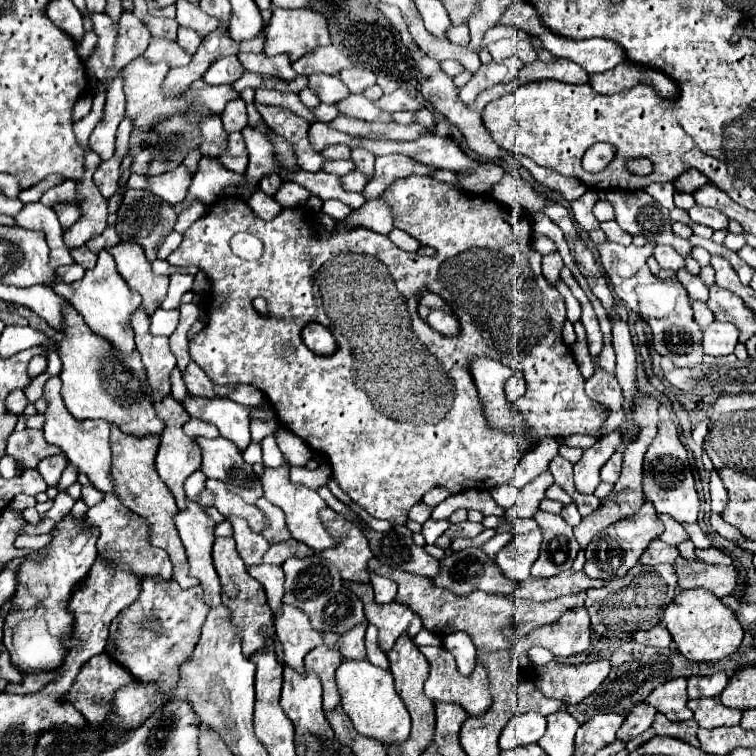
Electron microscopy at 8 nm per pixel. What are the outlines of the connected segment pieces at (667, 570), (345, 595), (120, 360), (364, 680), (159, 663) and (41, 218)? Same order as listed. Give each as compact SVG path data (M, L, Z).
M637 564L633 570L629 570L627 576L617 576L605 586L589 590L585 598L585 608L589 612L591 626L599 636L621 638L645 622L649 624L659 622L665 606L675 598L675 590L677 590L677 576L671 564L657 564L657 566Z
M319 552L307 558L289 558L283 562L285 570L285 604L293 604L299 610L303 610L309 618L315 630L319 632L347 632L355 624L365 622L363 604L361 600L343 584L341 574L329 560L325 560Z
M19 306L19 314L29 320L31 328L45 332L49 338L59 342L59 356L63 362L59 376L63 382L61 394L67 410L75 420L107 420L121 432L137 438L161 434L165 430L165 424L157 418L151 404L151 388L147 384L145 368L137 352L125 356L119 350L111 348L107 340L87 328L83 318L71 306L65 308L65 332L55 332L45 324L45 320L41 320L25 306Z
M341 660L337 668L337 686L341 694L341 706L349 714L353 726L363 736L371 736L383 744L403 742L411 732L409 712L395 692L393 676L389 670L381 670L367 660Z
M143 580L137 600L111 622L107 650L111 658L133 674L135 680L155 682L163 690L169 690L177 684L179 664L189 660L193 646L199 640L199 626L207 612L209 606L203 602L201 586L183 590L173 580Z
M41 202L26 204L15 216L15 220L21 228L45 232L47 244L51 248L51 260L49 260L51 268L57 270L59 266L65 266L65 264L57 264L57 244L63 240L63 228L53 208L43 206Z

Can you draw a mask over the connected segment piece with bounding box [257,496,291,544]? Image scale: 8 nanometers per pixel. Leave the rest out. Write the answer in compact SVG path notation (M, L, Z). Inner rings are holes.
M261 496L259 500L257 500L257 506L267 514L267 518L269 518L269 528L265 528L263 530L263 536L273 544L273 542L281 542L281 540L287 540L287 538L291 538L291 534L289 534L289 530L287 530L287 526L285 526L285 518L283 518L283 512L279 512L279 508L277 506L273 506L273 504L269 504L267 500L265 500L265 496Z

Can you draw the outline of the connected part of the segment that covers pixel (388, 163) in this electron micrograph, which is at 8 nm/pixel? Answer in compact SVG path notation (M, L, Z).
M389 154L389 156L379 156L375 160L375 174L369 180L369 184L365 186L365 198L377 198L381 196L395 180L399 178L407 178L413 174L433 174L435 170L429 166L423 166L419 162L415 162L409 156L403 154Z

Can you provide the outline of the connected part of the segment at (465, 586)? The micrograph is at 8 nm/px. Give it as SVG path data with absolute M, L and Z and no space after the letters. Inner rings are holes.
M469 548L445 556L441 560L439 574L431 580L435 586L453 594L471 594L475 590L511 594L517 586L517 582L509 580L481 548Z

